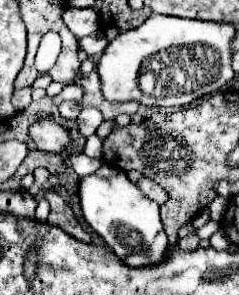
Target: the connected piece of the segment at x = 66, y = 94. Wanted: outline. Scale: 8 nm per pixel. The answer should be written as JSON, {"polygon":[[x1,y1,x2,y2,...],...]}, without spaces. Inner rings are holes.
{"polygon":[[68,85,60,92,60,94,53,97,53,102,59,106,63,101,79,101,83,97,83,89,79,86]]}

